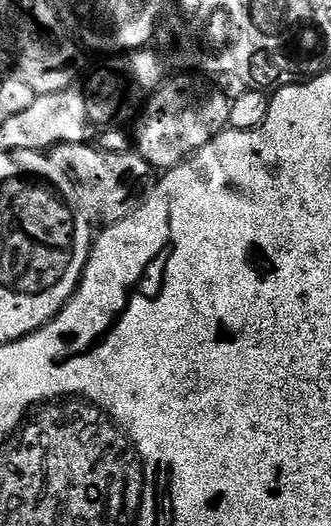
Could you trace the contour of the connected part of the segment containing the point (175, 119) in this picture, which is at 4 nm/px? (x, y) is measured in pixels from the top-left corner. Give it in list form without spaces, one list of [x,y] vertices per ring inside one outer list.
[[[189,73],[178,74],[178,79],[172,79],[172,77],[166,78],[162,82],[161,86],[149,96],[147,102],[144,104],[143,110],[140,112],[141,120],[137,123],[137,137],[135,133],[135,151],[148,161],[150,167],[154,169],[168,169],[179,165],[184,159],[188,159],[190,155],[194,155],[199,149],[203,149],[203,145],[207,145],[207,141],[211,141],[216,135],[220,135],[222,131],[226,130],[230,126],[229,123],[229,107],[231,107],[231,101],[224,95],[223,92],[217,88],[212,82],[204,83],[204,78],[194,77]]]

